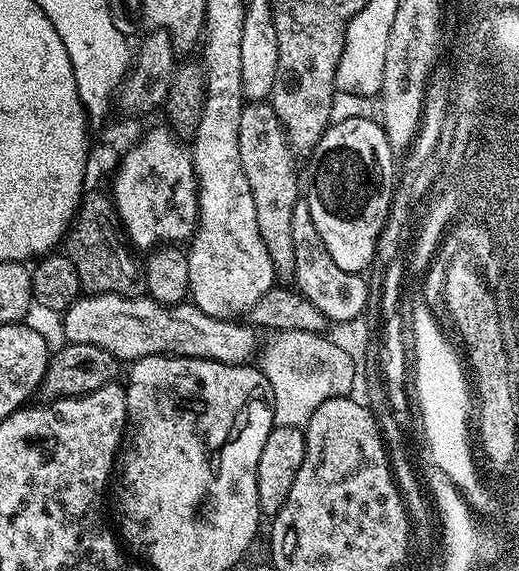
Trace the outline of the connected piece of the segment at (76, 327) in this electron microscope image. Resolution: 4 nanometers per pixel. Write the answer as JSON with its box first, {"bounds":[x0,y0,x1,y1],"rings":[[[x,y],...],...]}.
{"bounds":[61,295,261,365],"rings":[[[83,295],[68,309],[63,310],[61,320],[64,342],[93,343],[93,347],[109,351],[109,355],[113,355],[121,363],[134,363],[146,357],[170,355],[196,357],[226,365],[245,365],[256,356],[261,345],[261,341],[255,338],[256,330],[250,324],[241,325],[243,323],[237,319],[205,315],[205,311],[190,303],[163,305],[146,295]]]}

